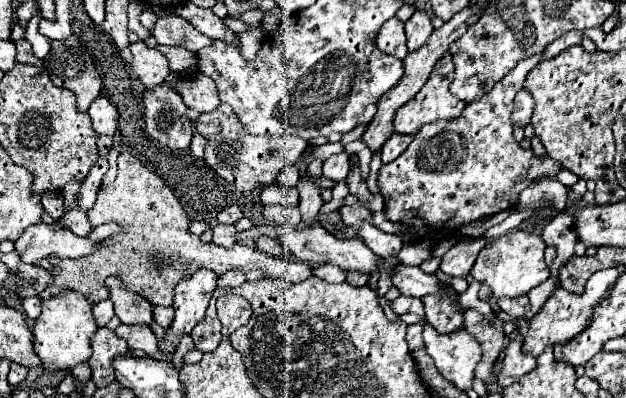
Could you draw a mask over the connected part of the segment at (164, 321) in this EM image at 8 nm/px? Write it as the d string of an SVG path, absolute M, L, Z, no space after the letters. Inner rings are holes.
M153 307L153 319L167 329L167 325L173 321L173 307Z

